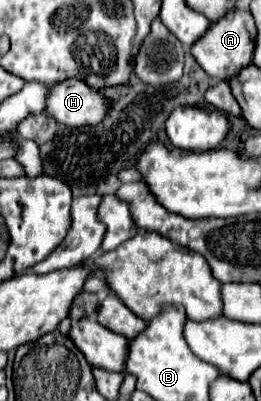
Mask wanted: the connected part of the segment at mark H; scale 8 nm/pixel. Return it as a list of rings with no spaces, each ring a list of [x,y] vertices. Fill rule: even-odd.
[[[70,79],[52,87],[46,103],[46,113],[68,127],[82,127],[102,123],[110,107],[112,101],[100,91],[88,87],[88,83],[80,79]]]

